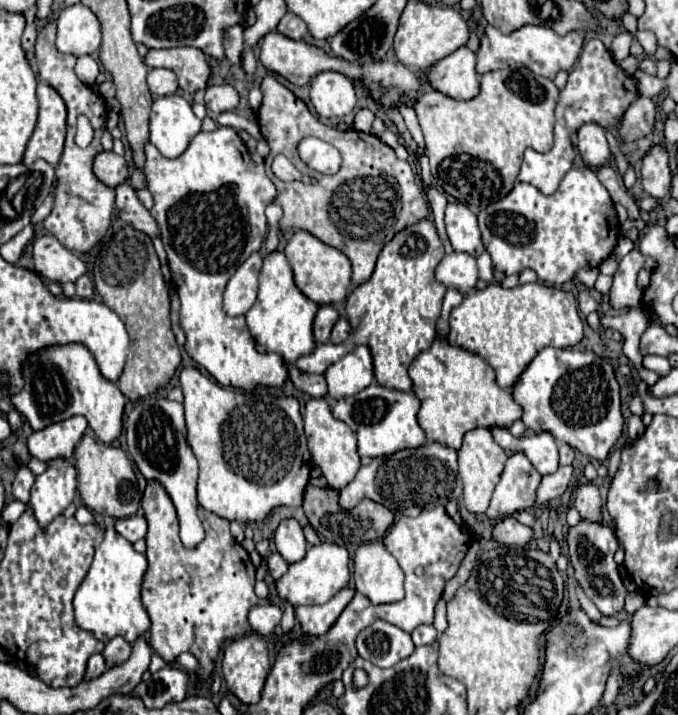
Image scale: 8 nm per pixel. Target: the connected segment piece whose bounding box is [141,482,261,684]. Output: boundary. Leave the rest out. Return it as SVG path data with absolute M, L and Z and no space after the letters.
M155 482L147 484L141 506L143 506L145 518L149 522L149 532L147 532L149 568L143 578L141 596L143 596L143 606L151 618L151 628L149 628L151 646L167 664L173 664L179 658L179 654L183 654L183 652L193 654L199 660L199 666L197 666L197 670L193 670L189 674L195 676L197 684L205 684L213 672L215 658L219 656L221 646L229 640L241 638L251 632L247 614L253 606L257 606L261 602L261 598L257 598L255 590L253 590L255 588L255 566L253 566L247 550L239 542L233 540L233 536L229 532L229 522L225 518L219 518L217 514L199 508L199 518L203 520L207 536L205 536L203 544L199 544L199 548L191 550L191 548L185 548L179 540L179 524L177 524L175 506L171 504L171 500L163 492L163 488L159 488L159 484L155 484Z

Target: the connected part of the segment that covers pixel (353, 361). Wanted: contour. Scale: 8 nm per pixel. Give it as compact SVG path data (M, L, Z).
M357 346L325 372L329 384L329 396L341 400L345 396L359 394L373 384L373 358L367 346Z

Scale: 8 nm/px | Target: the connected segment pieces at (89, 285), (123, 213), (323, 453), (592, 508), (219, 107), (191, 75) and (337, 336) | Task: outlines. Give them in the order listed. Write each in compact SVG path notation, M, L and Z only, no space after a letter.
M81 276L77 282L77 296L79 298L91 298L93 296L93 282L89 280L89 276Z
M123 182L115 188L117 192L117 208L119 208L119 218L133 224L137 230L149 234L151 238L159 238L159 226L157 220L151 216L151 212L139 202L135 190L131 188L131 184Z
M311 398L305 404L303 420L305 420L305 434L309 440L311 458L315 464L321 466L321 472L323 472L329 488L333 488L333 490L345 488L361 468L361 456L357 454L355 432L351 432L351 428L347 428L347 424L343 424L341 420L333 418L331 408L327 406L327 402L323 398Z
M581 484L575 488L575 508L587 522L603 520L603 504L595 484Z
M231 84L211 86L205 92L205 106L213 114L235 110L239 106L239 94L237 94L237 90Z
M161 48L149 50L145 56L147 68L167 68L175 72L179 86L185 92L197 92L207 86L211 68L199 48Z
M339 318L339 322L335 324L335 328L333 328L333 332L331 332L331 342L333 342L333 344L345 342L347 336L349 336L349 332L351 332L349 322L347 322L345 318Z

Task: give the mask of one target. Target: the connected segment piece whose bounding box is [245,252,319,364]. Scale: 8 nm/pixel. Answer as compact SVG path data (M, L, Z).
M273 252L263 258L263 268L259 276L259 296L253 308L247 312L247 326L253 338L267 346L269 352L285 356L287 362L295 364L297 358L309 356L315 350L313 338L313 320L319 310L319 304L305 298L293 282L291 266L283 252Z

